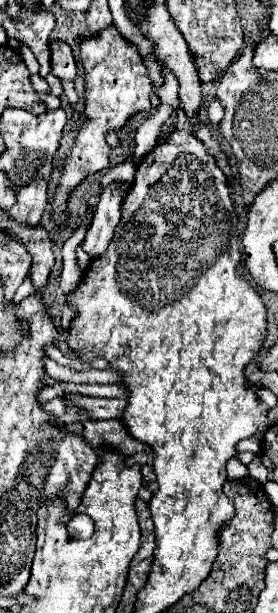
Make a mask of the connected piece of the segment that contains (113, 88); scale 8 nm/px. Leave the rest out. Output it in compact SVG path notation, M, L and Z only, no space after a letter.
M113 24L103 28L99 34L81 36L77 42L79 42L79 54L81 54L85 82L87 82L87 90L85 90L87 120L79 128L79 134L75 138L75 148L67 156L65 166L61 170L59 188L53 200L53 220L57 224L65 220L65 204L67 204L71 188L75 188L85 176L109 166L109 146L103 134L125 126L125 122L133 114L149 110L151 92L155 90L149 78L145 60L139 54L139 48L131 44Z

